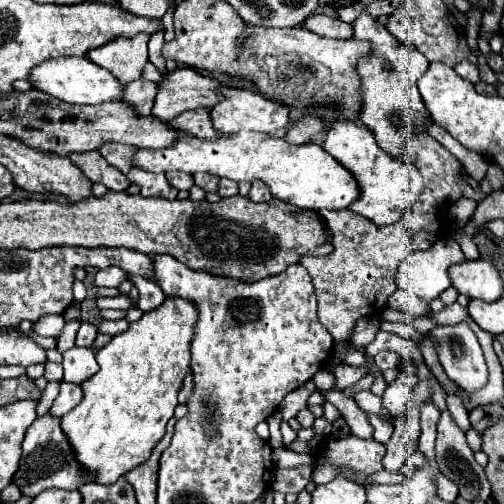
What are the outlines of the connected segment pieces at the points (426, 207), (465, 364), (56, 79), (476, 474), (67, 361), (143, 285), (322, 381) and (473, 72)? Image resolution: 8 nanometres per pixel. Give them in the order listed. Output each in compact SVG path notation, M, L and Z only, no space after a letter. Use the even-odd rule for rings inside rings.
M426 134L426 138L414 136L414 140L408 140L402 158L422 174L428 186L424 187L419 201L414 203L408 212L404 212L396 224L376 226L374 222L350 210L320 210L320 218L324 220L326 228L332 230L334 252L324 258L312 258L312 256L300 258L300 264L308 270L316 288L318 318L336 342L350 342L352 330L360 318L374 316L384 310L388 296L396 290L398 264L410 252L426 250L442 238L438 236L442 228L443 233L449 228L441 225L442 220L437 220L437 209L441 205L442 208L446 208L448 204L454 204L456 200L462 198L462 186L460 186L462 164L430 134ZM418 140L426 144L416 146ZM418 148L420 152L424 150L424 156L420 154L420 158L418 158Z
M464 324L438 326L432 330L438 342L438 358L448 378L466 392L486 386L488 368L476 334Z
M74 56L46 60L38 64L38 68L30 70L28 82L32 84L32 88L68 104L102 104L110 100L122 100L122 90L124 90L110 72L102 70L100 66L94 66L88 58L74 58Z
M448 410L442 412L440 422L438 422L438 436L436 436L436 462L442 474L452 480L456 486L460 486L460 496L466 500L482 500L486 502L490 498L490 482L484 476L484 468L476 464L474 452L470 450L466 442L466 434L454 424L452 416Z
M70 348L64 354L64 380L72 384L82 384L98 372L98 362L92 348Z
M128 276L128 280L140 290L140 300L138 300L138 306L142 312L150 312L154 308L158 308L162 302L164 302L164 292L158 288L158 284L150 282L150 280L144 280L142 276Z
M320 370L314 376L314 382L316 382L316 388L334 388L336 386L336 376L330 370Z
M464 60L464 62L460 62L456 68L454 68L462 78L466 78L466 80L470 80L472 84L476 84L476 82L480 82L480 76L478 76L478 68L474 66L474 64L470 64L468 60Z

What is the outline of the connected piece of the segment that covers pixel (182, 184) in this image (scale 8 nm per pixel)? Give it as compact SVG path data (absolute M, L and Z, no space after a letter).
M174 172L174 174L168 174L168 182L178 188L178 190L190 190L194 186L194 180L190 174L184 174L184 172Z

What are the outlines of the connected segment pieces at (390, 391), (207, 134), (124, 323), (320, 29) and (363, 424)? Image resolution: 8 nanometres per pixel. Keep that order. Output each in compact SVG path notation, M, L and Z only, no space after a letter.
M410 364L410 372L400 372L398 378L386 388L386 392L382 394L382 402L384 408L392 414L392 418L400 418L406 412L406 406L410 402L410 392L416 382L418 382L416 366Z
M196 108L196 110L182 112L178 118L170 120L168 126L174 128L174 130L188 132L190 136L196 136L196 138L216 138L216 136L220 136L218 130L212 128L210 112L206 108Z
M126 318L124 320L102 320L100 332L112 332L112 336L116 336L116 334L126 332L128 326L130 326L130 322Z
M312 14L304 28L308 28L314 34L322 34L326 38L352 38L354 30L350 24L338 20L338 18L330 18L326 14Z
M338 390L327 392L325 398L327 402L334 404L334 406L342 412L342 416L344 416L346 424L350 426L350 432L352 432L352 434L356 434L356 436L360 436L360 438L372 438L372 426L370 426L370 422L368 422L368 416L356 406L354 398L344 396L344 394L338 392Z

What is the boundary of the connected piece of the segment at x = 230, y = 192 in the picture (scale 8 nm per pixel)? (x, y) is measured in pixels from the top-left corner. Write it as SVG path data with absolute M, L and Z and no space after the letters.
M220 180L220 190L218 190L218 194L222 196L222 198L230 198L230 196L236 196L238 194L238 184L234 182L234 180Z

